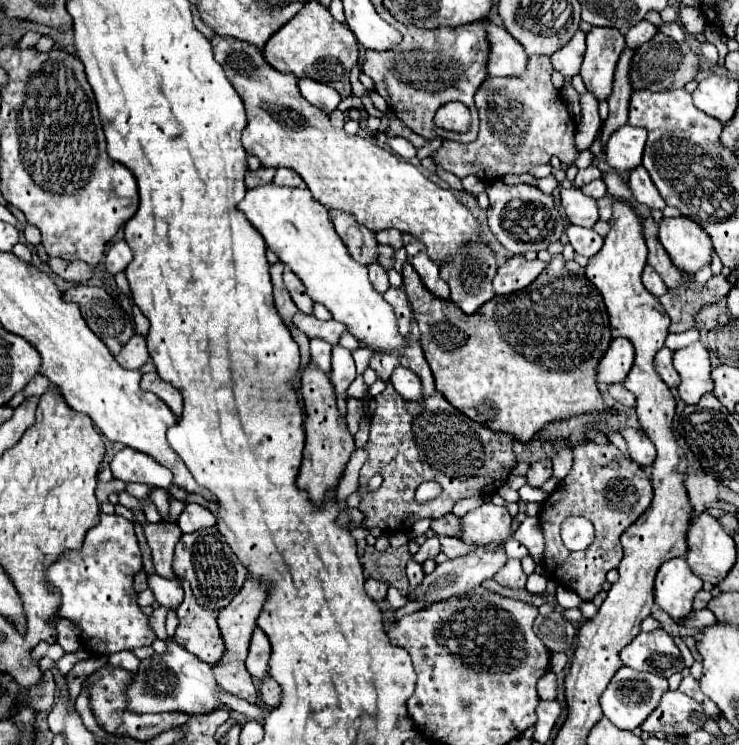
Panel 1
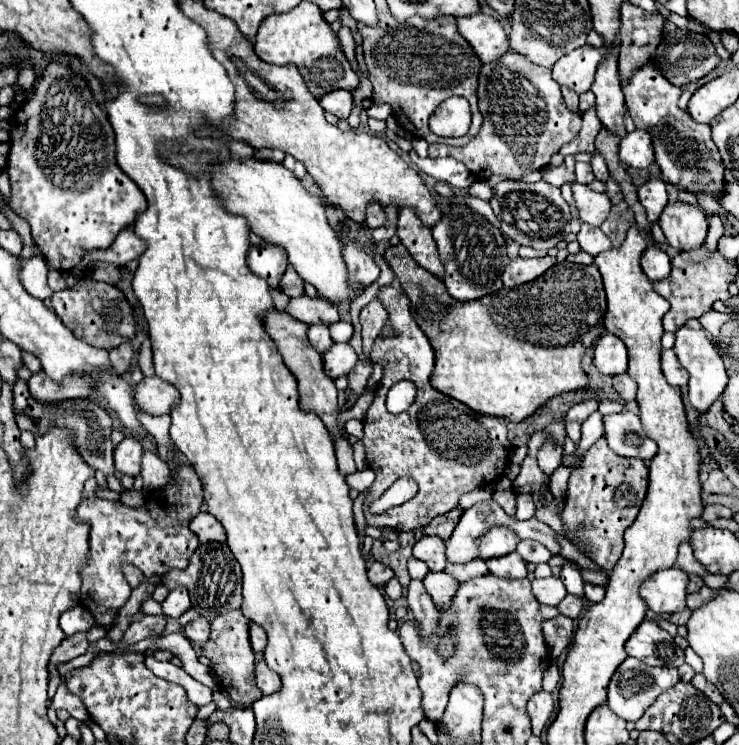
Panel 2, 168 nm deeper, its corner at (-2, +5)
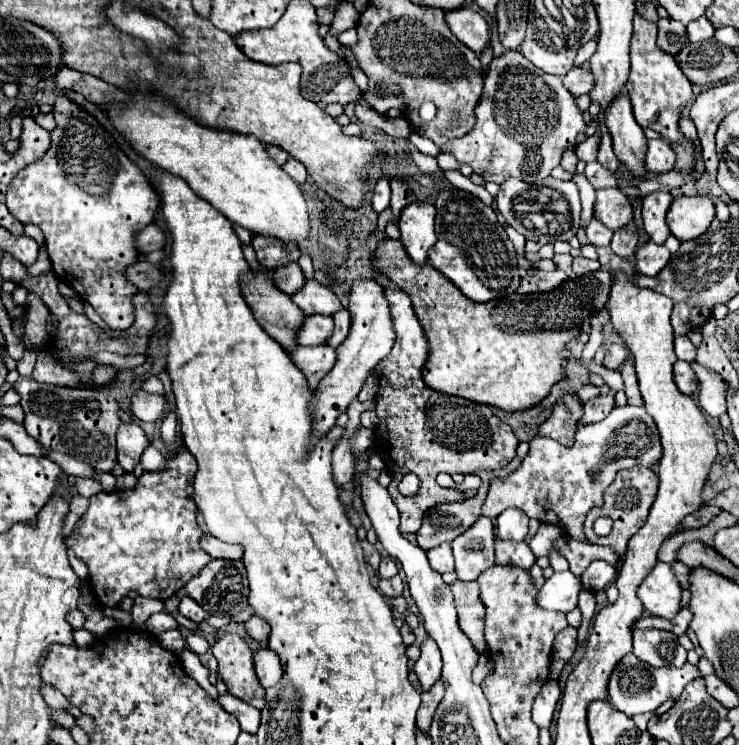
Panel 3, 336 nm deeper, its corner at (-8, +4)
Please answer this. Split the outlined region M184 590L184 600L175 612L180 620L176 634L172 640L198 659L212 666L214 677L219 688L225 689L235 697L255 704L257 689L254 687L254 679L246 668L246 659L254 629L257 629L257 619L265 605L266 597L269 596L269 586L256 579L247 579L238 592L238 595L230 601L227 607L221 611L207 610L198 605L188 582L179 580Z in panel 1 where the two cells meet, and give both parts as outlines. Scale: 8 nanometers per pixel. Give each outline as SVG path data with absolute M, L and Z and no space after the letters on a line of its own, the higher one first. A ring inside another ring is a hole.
M247 579L238 592L238 595L230 601L227 607L218 612L218 628L225 644L225 652L217 665L212 666L214 677L219 688L225 689L235 697L255 704L257 699L257 689L254 687L254 679L246 668L246 659L249 653L249 646L254 629L257 629L257 619L265 605L266 597L269 596L269 586L256 579Z
M179 580L184 600L175 612L180 620L172 640L206 664L214 666L225 652L224 640L218 628L218 612L198 605L188 582Z

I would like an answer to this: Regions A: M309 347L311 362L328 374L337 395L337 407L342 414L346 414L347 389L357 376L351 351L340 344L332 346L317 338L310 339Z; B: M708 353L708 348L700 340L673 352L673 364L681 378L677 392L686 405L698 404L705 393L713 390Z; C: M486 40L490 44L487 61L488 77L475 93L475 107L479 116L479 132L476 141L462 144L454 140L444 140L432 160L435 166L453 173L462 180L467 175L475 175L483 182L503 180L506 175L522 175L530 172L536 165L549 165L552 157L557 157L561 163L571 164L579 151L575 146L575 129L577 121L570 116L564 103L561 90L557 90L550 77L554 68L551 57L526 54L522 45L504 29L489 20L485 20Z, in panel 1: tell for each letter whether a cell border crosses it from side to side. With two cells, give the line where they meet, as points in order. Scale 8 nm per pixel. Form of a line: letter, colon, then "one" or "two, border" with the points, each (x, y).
A: two, border (333, 346), (330, 352), (328, 375)
B: one
C: two, border (529, 56), (524, 72), (521, 75), (489, 76)

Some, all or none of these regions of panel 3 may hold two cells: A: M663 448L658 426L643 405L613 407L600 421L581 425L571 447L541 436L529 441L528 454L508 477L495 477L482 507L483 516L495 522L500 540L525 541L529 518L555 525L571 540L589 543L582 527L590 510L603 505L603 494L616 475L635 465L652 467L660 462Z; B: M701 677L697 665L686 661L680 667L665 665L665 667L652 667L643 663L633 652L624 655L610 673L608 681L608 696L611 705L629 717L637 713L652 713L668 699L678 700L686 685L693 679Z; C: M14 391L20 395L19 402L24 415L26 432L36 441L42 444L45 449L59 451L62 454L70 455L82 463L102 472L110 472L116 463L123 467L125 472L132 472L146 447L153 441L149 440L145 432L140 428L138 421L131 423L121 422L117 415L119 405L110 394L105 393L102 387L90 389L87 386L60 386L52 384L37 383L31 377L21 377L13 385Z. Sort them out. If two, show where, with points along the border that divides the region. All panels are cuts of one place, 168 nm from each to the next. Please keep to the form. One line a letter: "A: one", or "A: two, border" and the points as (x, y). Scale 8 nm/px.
A: two, border (529, 517), (521, 509), (510, 506), (494, 521)
B: one
C: two, border (121, 422), (115, 432), (117, 462)

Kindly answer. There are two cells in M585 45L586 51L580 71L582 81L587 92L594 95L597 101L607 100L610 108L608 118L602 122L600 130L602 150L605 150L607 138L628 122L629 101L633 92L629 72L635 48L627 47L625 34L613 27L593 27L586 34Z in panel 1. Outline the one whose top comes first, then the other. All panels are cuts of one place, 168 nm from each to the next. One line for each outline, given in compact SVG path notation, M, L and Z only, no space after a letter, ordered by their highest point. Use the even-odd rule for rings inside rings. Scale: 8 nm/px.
M593 27L586 34L586 51L580 75L587 92L597 101L606 101L613 88L614 72L626 48L625 34L613 27Z
M624 48L615 67L612 93L607 99L610 113L600 130L602 150L606 148L607 138L628 122L629 101L633 92L629 72L634 55L635 48Z

